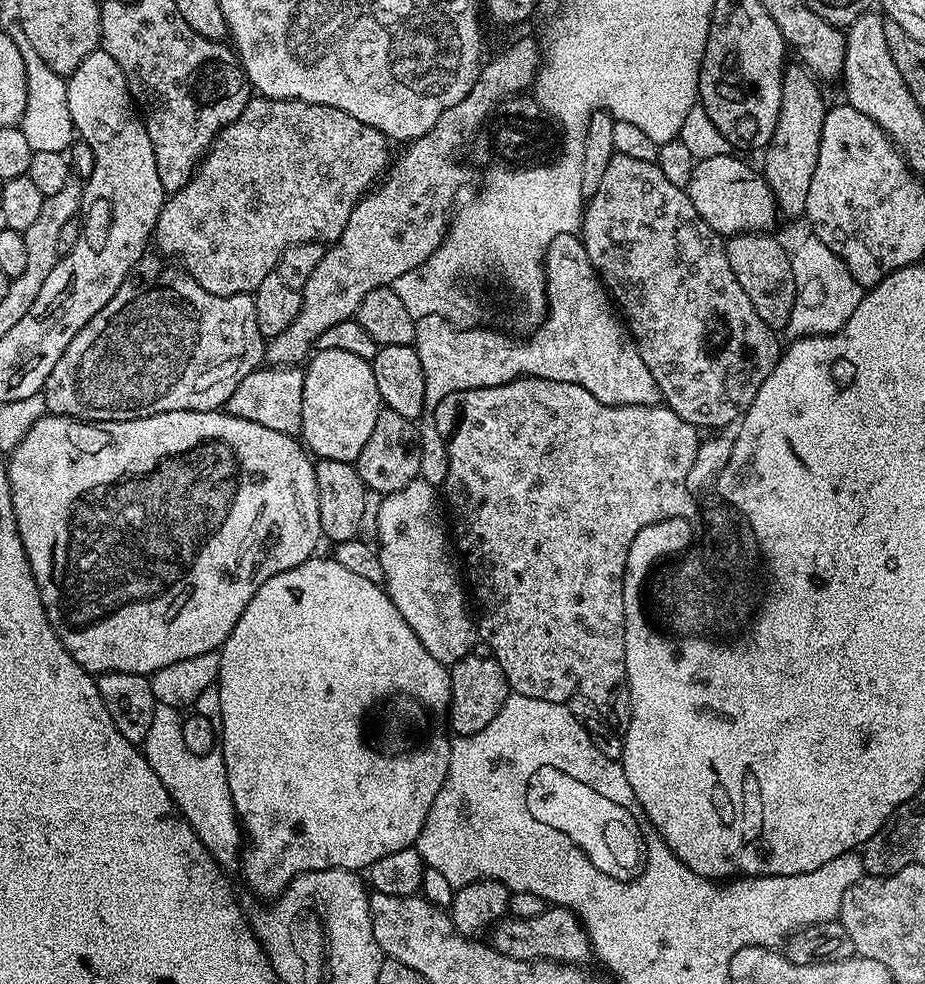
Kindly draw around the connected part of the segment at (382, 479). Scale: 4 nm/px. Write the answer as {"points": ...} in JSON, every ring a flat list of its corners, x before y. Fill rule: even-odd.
{"points":[[381,407,378,419,374,421,374,430,362,446,362,454,354,461,356,473,362,478,365,488,378,491,383,497,394,494,420,476,422,466,422,442,419,427,413,421,394,414,394,410]]}

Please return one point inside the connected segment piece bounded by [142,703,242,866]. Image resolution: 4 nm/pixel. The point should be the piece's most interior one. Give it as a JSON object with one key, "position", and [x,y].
{"position":[197,785]}

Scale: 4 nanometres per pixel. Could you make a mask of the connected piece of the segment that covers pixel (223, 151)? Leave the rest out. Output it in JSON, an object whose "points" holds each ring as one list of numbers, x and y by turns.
{"points":[[267,98,249,99,248,105,214,138,214,142,208,148,208,153,196,168,196,173,182,186,182,190,171,193,165,199,162,210,158,214,158,222,154,233,154,244,161,248,163,255,175,258,183,268,192,275,194,282,202,286,210,294,219,296,243,296,255,293,258,282,276,271,276,264,282,258,282,254,290,246,298,242,336,242,339,241,342,230,346,230,346,222,350,222,350,214,359,200,364,199,366,193,385,175,389,167,388,147,390,141,374,126,366,126,366,122,358,122,346,110,338,110,334,106,322,106,311,104,301,100,269,100]]}

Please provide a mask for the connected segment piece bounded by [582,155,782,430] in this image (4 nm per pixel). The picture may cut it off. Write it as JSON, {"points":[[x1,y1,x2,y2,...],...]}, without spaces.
{"points":[[615,155,602,173,598,190,594,190,594,194,587,197,582,221,582,239,594,270,600,275,600,281,622,313,628,331,632,333,632,339,642,354,642,362,646,362,650,374,654,374,654,382,658,382,658,390,666,407,674,410,678,418,693,424,697,430,724,430,727,429,724,428,727,424,735,425,754,402,758,390,762,390,762,382,770,378,770,370,774,370,774,366,780,361,782,344,776,341,777,333,774,329,766,326,762,318,758,318,754,302,746,298,746,290,738,286,738,278,734,278,734,270,730,270,730,262,726,262,724,240,717,236,714,229,706,226,702,214,694,210,694,202,690,202,687,191,674,186,674,182,669,182,666,174,662,174,662,170,654,162,641,162,639,158]]}

